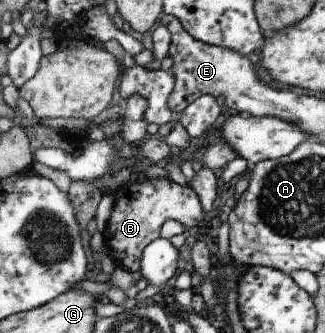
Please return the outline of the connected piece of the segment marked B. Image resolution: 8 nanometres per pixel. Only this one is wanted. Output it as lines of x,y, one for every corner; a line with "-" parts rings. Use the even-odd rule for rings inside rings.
146,177
144,181
129,179
115,190
112,196
113,211
102,233
104,246
115,264
131,273
140,269
143,250
160,237
159,231
167,219
180,221
189,233
194,232
200,221
206,217
195,191
188,184
180,185
169,177
159,179

